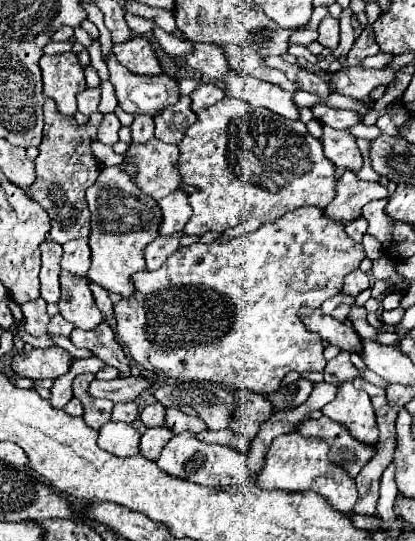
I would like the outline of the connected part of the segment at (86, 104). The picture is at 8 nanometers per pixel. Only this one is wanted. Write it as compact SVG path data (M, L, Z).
M100 86L96 88L86 88L80 96L78 96L78 110L86 116L94 114L98 110L100 104Z

